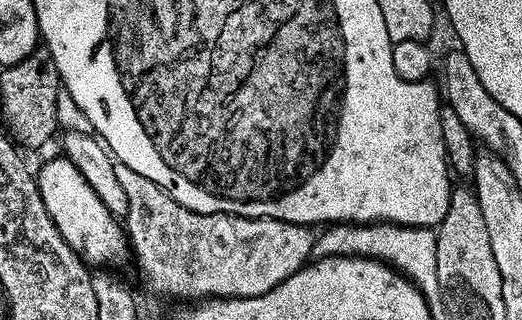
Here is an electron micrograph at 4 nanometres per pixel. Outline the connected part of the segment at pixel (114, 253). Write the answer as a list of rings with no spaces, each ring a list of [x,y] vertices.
[[[56,155],[40,167],[39,173],[37,169],[37,180],[45,211],[49,211],[65,243],[69,243],[69,247],[73,247],[75,254],[82,257],[88,266],[113,267],[109,265],[119,265],[129,257],[129,238],[124,226],[109,211],[109,207],[101,203],[97,191],[85,183],[85,175],[77,171],[75,164],[62,155]]]

